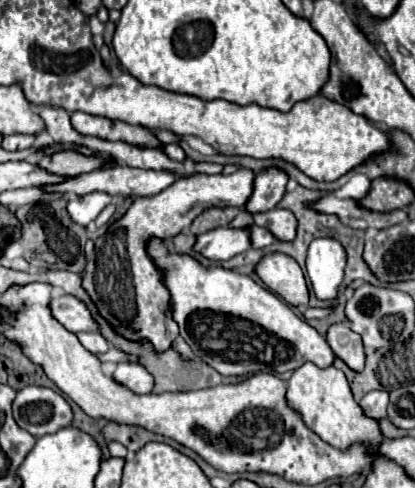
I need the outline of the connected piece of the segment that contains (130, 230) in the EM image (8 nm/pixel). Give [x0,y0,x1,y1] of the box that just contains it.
[82,160,254,352]

